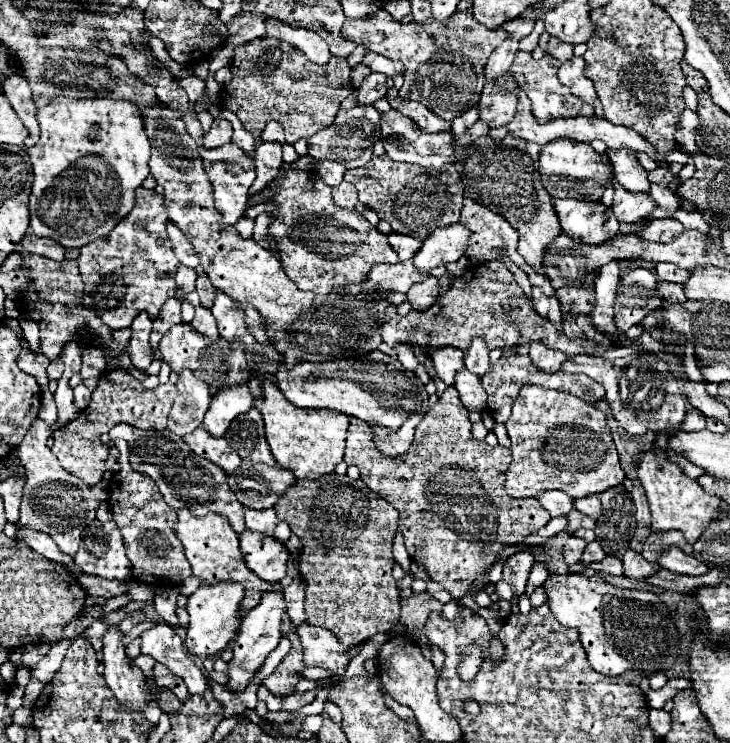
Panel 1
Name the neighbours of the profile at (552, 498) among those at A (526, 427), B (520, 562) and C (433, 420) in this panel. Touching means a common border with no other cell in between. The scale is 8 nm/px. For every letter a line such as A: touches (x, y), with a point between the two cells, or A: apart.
A: touches (556, 489)
B: apart
C: touches (542, 506)

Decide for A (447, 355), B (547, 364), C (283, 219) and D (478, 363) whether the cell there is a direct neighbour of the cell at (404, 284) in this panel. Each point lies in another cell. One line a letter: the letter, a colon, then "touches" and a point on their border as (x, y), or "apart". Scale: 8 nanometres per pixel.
A: apart
B: apart
C: touches (368, 275)
D: apart

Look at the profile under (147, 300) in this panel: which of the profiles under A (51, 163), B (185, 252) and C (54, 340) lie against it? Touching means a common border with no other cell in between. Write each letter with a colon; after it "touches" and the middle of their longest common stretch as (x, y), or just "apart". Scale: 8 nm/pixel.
A: touches (119, 223)
B: touches (171, 244)
C: touches (83, 301)

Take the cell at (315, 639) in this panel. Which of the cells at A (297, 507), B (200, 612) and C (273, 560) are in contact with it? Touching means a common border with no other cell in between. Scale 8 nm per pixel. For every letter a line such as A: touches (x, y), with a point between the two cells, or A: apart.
A: touches (329, 630)
B: apart
C: apart

